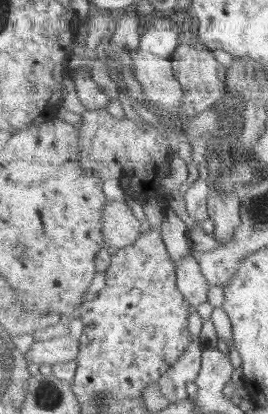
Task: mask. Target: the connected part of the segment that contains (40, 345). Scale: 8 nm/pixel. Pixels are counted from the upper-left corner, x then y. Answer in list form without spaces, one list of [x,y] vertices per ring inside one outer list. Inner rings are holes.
[[[64,335],[50,339],[34,340],[29,350],[22,354],[23,361],[38,365],[67,362],[76,359],[78,355],[78,340]]]

